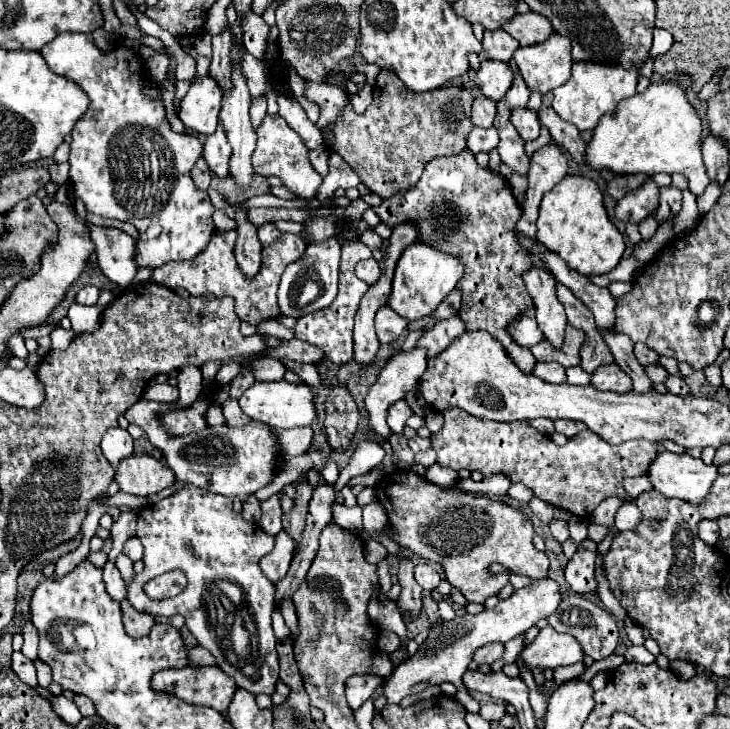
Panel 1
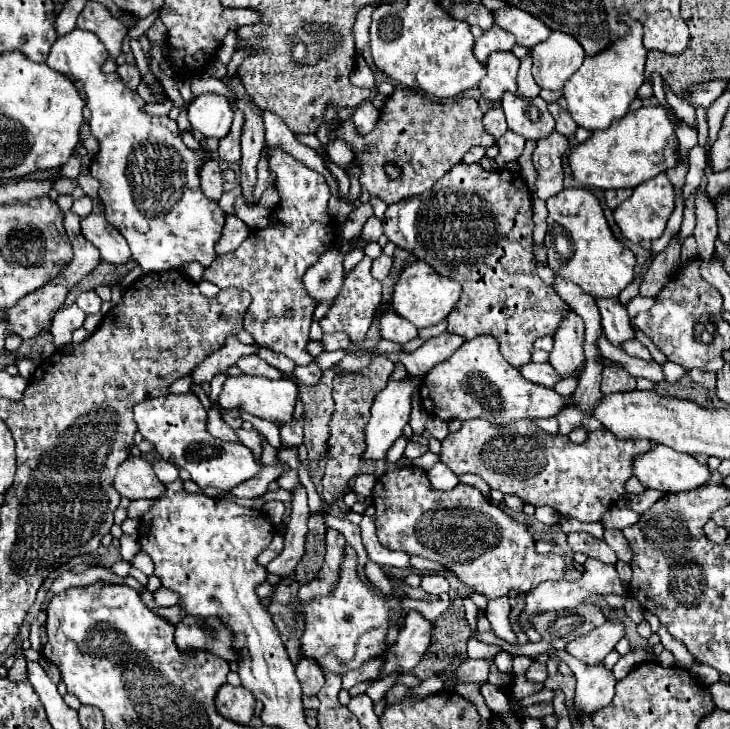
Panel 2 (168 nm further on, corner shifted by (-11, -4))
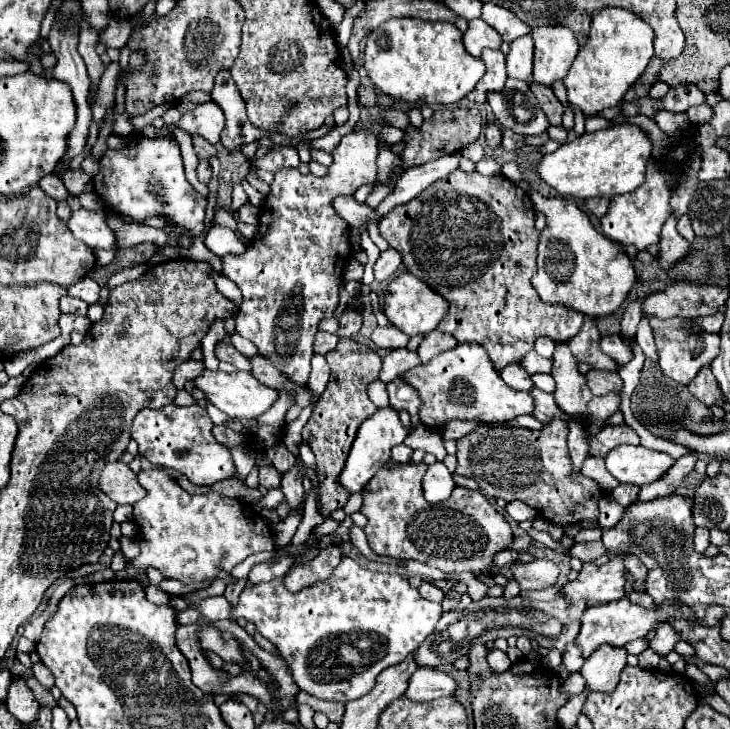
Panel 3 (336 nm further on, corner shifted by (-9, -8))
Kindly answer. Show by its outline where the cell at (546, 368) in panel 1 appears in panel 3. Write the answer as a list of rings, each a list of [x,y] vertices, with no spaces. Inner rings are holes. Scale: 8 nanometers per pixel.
[[[510,364],[504,370],[500,370],[500,378],[514,390],[530,390],[534,386],[530,374],[520,364]]]

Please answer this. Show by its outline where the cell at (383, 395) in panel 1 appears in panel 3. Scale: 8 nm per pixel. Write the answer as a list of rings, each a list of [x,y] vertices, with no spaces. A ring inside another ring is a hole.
[[[382,408],[382,410],[376,410],[374,416],[370,416],[358,430],[356,434],[356,440],[350,448],[350,454],[346,458],[346,464],[344,464],[344,470],[340,474],[340,484],[348,490],[348,494],[356,494],[356,492],[362,492],[362,488],[366,486],[366,482],[390,460],[390,450],[392,446],[396,444],[402,444],[404,438],[410,434],[408,428],[404,428],[398,420],[398,414],[394,408]]]

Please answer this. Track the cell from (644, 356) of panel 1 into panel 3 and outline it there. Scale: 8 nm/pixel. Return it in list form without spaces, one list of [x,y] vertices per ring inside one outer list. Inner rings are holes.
[[[602,336],[600,338],[600,350],[620,366],[624,366],[624,364],[628,364],[632,360],[632,352],[622,342],[620,336]]]

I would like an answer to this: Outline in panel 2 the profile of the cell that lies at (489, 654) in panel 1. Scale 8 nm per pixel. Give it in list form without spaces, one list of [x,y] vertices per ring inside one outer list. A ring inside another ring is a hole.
[[[494,658],[466,660],[466,662],[458,668],[458,678],[464,680],[464,682],[486,682],[492,664],[494,664]]]

